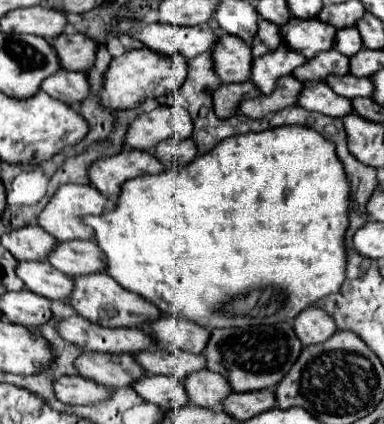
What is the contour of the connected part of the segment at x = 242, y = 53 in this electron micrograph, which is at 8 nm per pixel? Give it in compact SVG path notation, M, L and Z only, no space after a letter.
M221 35L213 49L213 63L221 83L245 83L251 79L253 55L249 45L235 35Z

